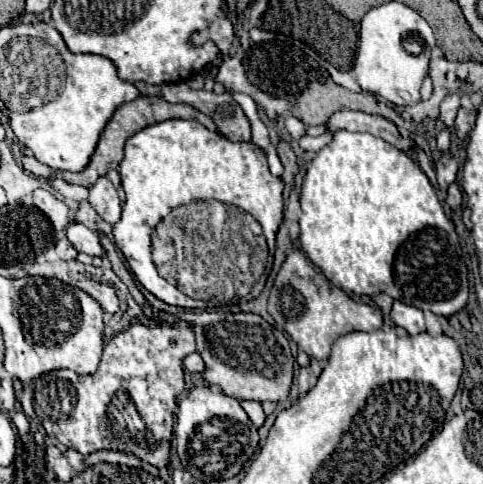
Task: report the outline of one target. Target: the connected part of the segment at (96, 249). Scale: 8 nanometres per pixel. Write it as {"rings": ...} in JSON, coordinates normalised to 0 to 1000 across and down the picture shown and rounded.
{"rings":[[[151,461],[147,469],[139,469],[139,494],[151,502],[151,510],[164,523],[180,523],[188,531],[209,531],[209,535],[222,531],[217,514],[209,506],[205,481],[188,477],[184,469],[176,469],[168,461]]]}

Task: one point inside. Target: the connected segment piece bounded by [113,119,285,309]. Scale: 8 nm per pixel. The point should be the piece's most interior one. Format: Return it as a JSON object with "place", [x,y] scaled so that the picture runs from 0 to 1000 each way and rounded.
{"place":[358,335]}

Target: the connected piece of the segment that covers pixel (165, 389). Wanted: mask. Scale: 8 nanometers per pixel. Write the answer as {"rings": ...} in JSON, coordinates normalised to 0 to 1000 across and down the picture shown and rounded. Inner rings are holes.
{"rings":[[[280,667],[267,680],[242,688],[217,713],[197,775],[159,775],[143,762],[118,762],[85,775],[81,783],[68,783],[43,816],[48,853],[60,862],[64,849],[72,849],[77,866],[85,857],[97,899],[114,903],[139,928],[159,928],[168,936],[193,936],[205,928],[275,932],[292,940],[296,952],[321,965],[342,965],[350,952],[358,899],[358,849],[366,845],[366,820],[383,800],[375,742],[400,725],[404,692],[391,671],[300,676],[292,667]],[[246,808],[263,808],[267,824],[280,833],[288,857],[296,862],[308,907],[317,915],[308,928],[292,924],[292,911],[271,911],[259,890],[242,890],[226,878],[226,837]]]}

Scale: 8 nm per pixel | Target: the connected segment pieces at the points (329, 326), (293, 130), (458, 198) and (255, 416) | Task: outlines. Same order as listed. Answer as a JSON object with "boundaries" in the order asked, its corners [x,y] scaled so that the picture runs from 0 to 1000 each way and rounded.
{"boundaries":[[[[607,514],[594,527],[569,576],[557,610],[557,651],[602,692],[619,721],[656,746],[681,738],[685,713],[698,696],[727,684],[776,684],[793,671],[793,651],[781,634],[743,626],[727,618],[710,597],[685,589],[677,576],[669,576],[665,560],[640,548],[636,531],[619,514]]],[[[590,238],[590,267],[602,275],[607,287],[619,287],[623,279],[631,279],[631,258],[607,238]]],[[[940,376],[930,382],[925,390],[925,403],[921,403],[921,424],[930,432],[950,432],[954,428],[954,415],[959,415],[959,399],[950,390],[950,380]]],[[[503,829],[499,841],[507,845],[507,853],[516,857],[516,866],[524,870],[524,878],[528,878],[532,886],[549,874],[549,853],[545,853],[540,833],[532,833],[532,829]]]]}

